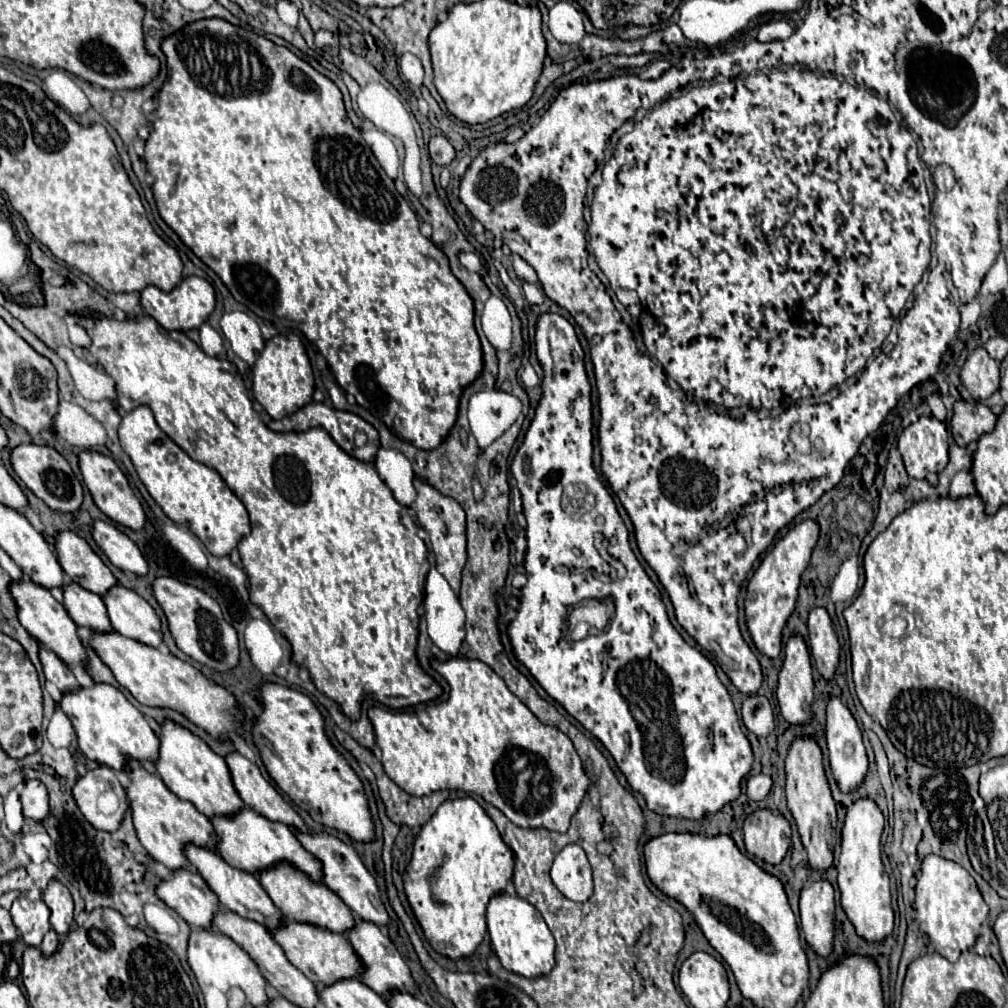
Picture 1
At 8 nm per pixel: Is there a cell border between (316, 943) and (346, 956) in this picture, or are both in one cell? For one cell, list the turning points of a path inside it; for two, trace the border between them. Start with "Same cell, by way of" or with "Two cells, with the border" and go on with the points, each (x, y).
Same cell, by way of (342, 947)

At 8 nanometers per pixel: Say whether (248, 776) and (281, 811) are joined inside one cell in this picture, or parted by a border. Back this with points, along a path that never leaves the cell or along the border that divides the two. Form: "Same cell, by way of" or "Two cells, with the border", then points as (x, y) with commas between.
Same cell, by way of (269, 810)

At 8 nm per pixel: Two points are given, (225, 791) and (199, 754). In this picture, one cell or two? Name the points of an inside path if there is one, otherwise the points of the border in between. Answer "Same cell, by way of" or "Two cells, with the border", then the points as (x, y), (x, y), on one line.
Same cell, by way of (215, 767)

